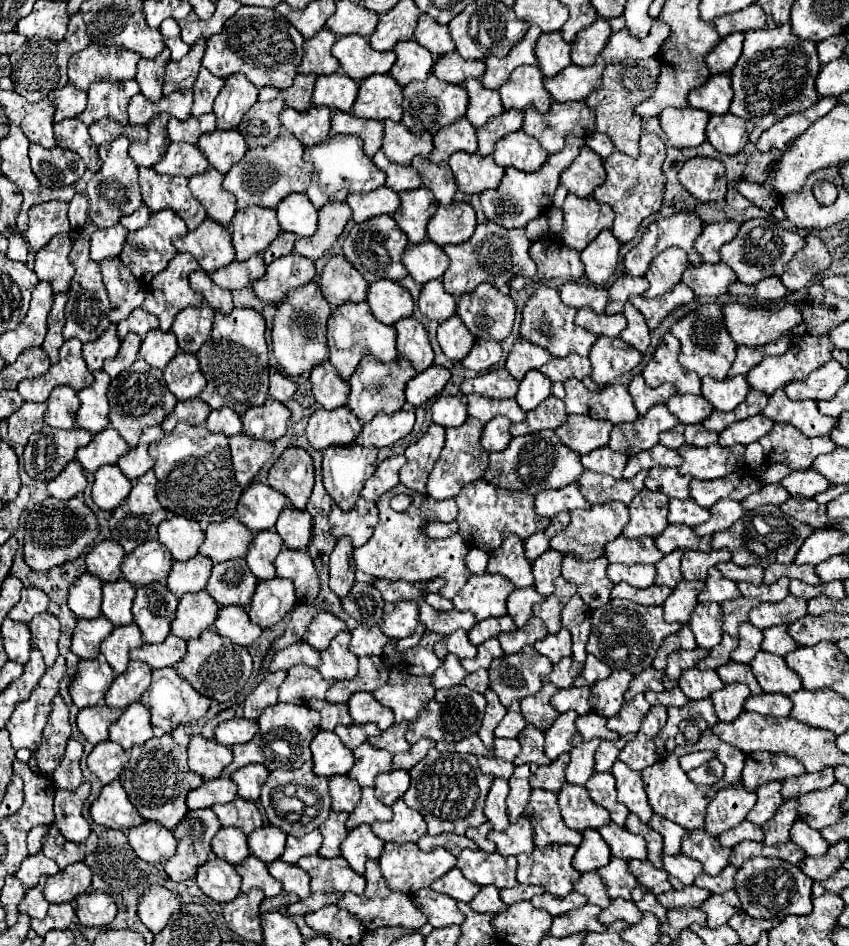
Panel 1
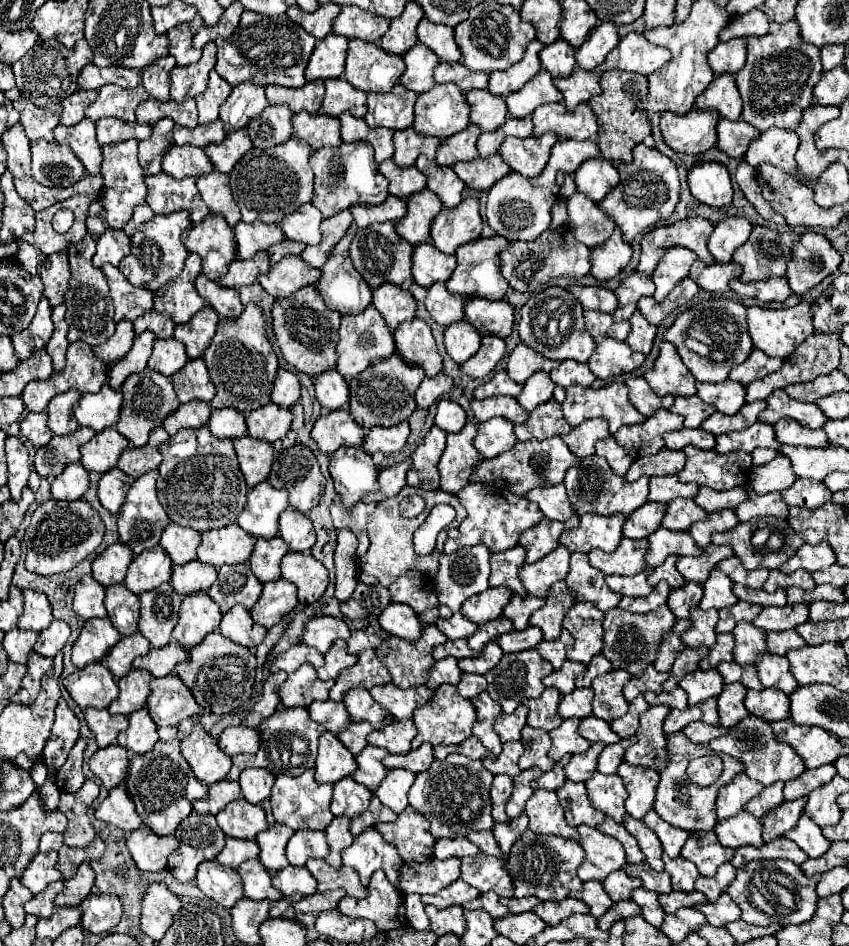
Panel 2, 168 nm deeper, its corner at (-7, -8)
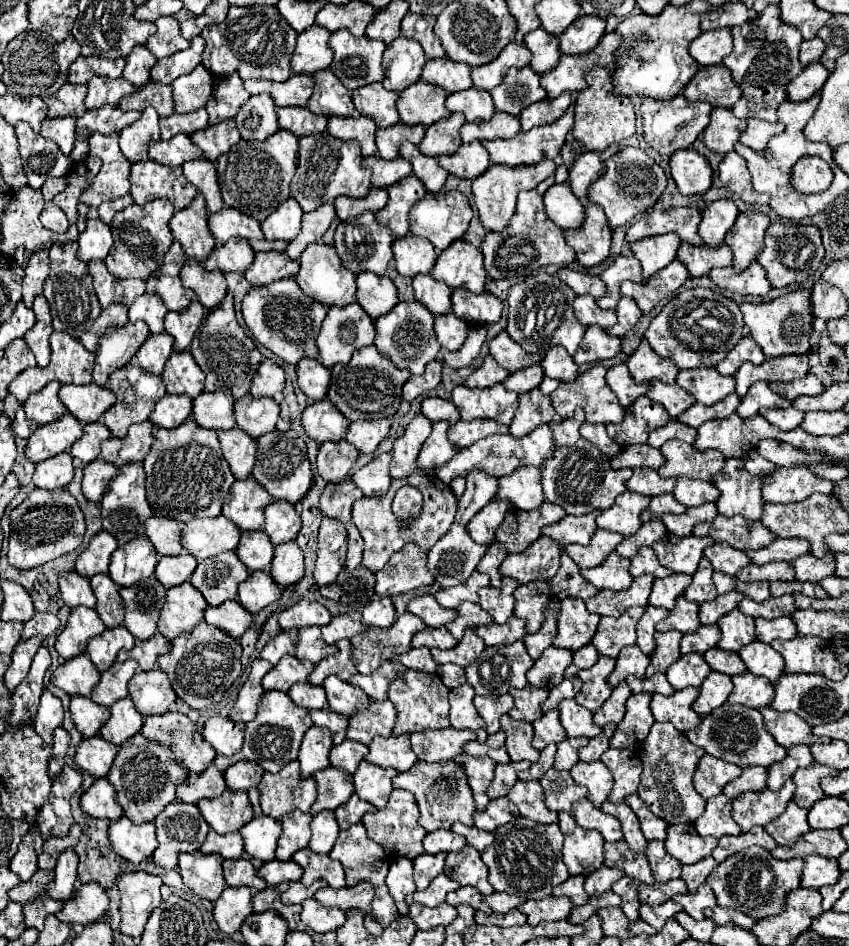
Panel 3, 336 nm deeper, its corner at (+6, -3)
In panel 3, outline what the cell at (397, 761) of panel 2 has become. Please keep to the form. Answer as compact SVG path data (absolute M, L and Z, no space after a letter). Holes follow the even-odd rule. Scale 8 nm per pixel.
M400 734L400 736L390 736L390 738L374 738L368 744L368 754L366 754L366 762L382 766L382 768L394 768L398 772L406 772L410 770L418 758L410 748L410 738L408 734Z

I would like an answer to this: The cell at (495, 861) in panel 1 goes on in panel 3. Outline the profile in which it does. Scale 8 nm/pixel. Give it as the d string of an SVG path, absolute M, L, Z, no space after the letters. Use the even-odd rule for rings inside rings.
M464 846L460 852L450 852L446 858L444 872L460 886L474 886L482 896L492 894L494 888L488 884L488 868L480 858L480 852L472 846Z

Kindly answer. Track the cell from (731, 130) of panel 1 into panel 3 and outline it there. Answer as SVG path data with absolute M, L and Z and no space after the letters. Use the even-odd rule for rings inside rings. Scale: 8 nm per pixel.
M714 108L712 120L702 132L700 140L706 144L708 150L726 154L734 150L734 144L738 142L744 128L746 128L746 120L736 118L730 108Z

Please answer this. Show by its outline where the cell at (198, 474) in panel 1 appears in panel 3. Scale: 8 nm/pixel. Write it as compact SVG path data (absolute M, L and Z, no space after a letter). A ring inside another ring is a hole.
M192 418L172 430L156 428L154 444L144 458L146 496L154 516L188 522L194 518L220 516L222 502L234 484L234 474L222 458L214 430L200 428Z

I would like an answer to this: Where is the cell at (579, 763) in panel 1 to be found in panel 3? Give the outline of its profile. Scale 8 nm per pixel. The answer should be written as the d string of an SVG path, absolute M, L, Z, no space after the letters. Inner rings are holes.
M566 738L558 744L558 752L556 752L556 760L554 760L554 768L556 770L570 770L576 762L578 762L578 748L586 746L588 738Z

